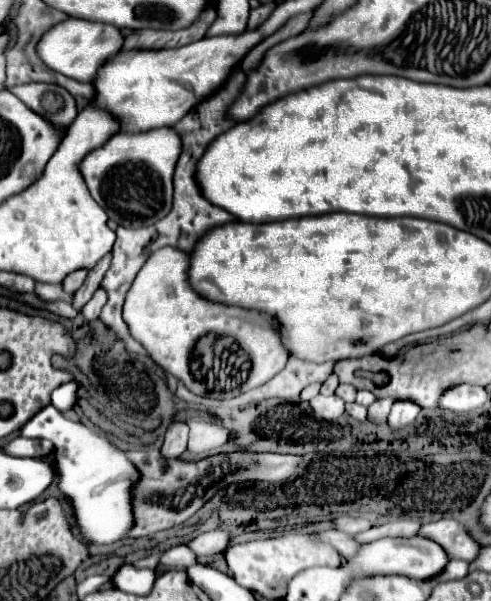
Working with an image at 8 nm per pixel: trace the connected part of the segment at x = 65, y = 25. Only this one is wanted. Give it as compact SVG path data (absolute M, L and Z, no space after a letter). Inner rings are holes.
M68 18L68 20L54 24L42 34L42 38L36 44L36 52L42 58L42 62L54 72L60 72L80 82L92 82L98 66L102 66L102 62L106 62L110 56L120 52L122 44L124 44L124 38L120 30L110 24Z

